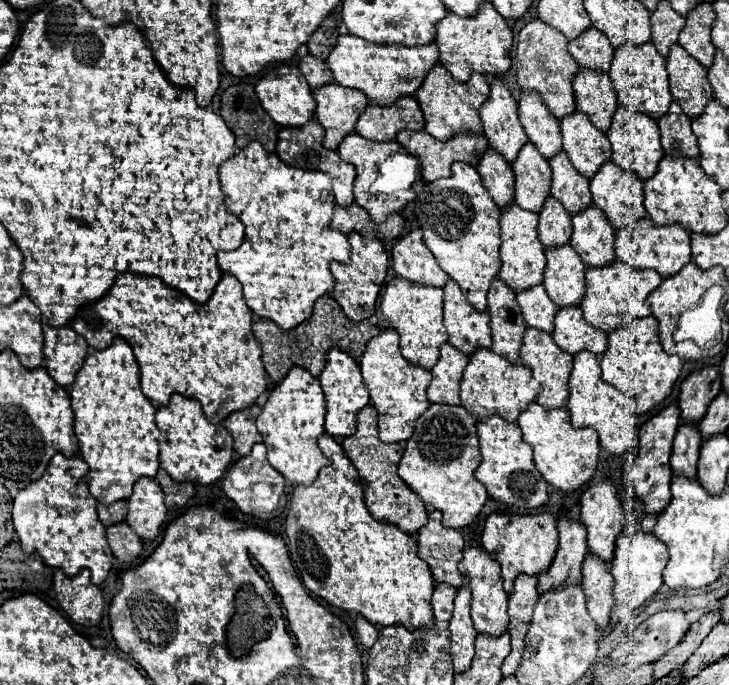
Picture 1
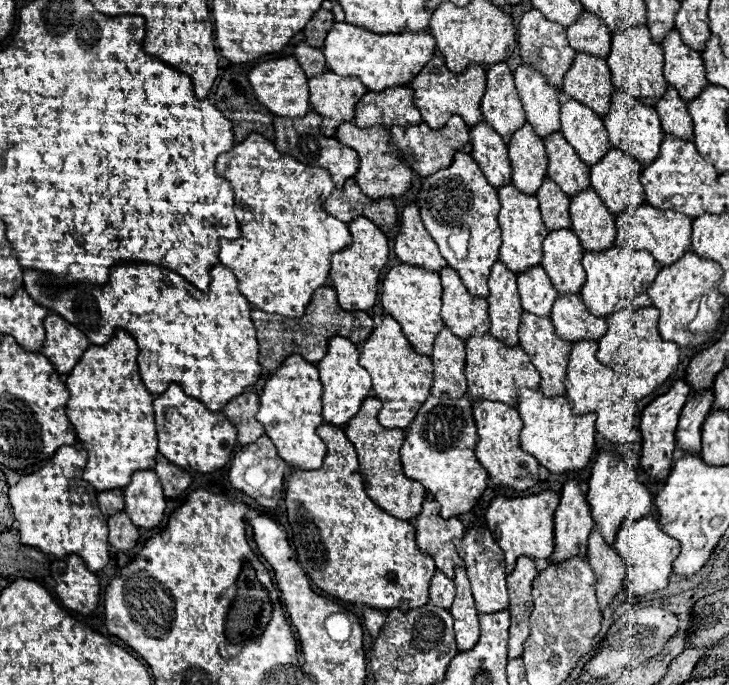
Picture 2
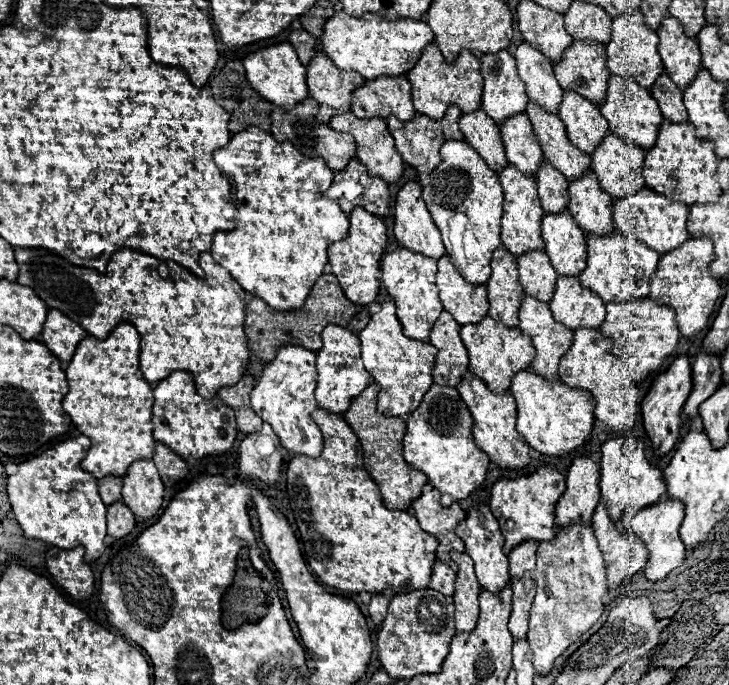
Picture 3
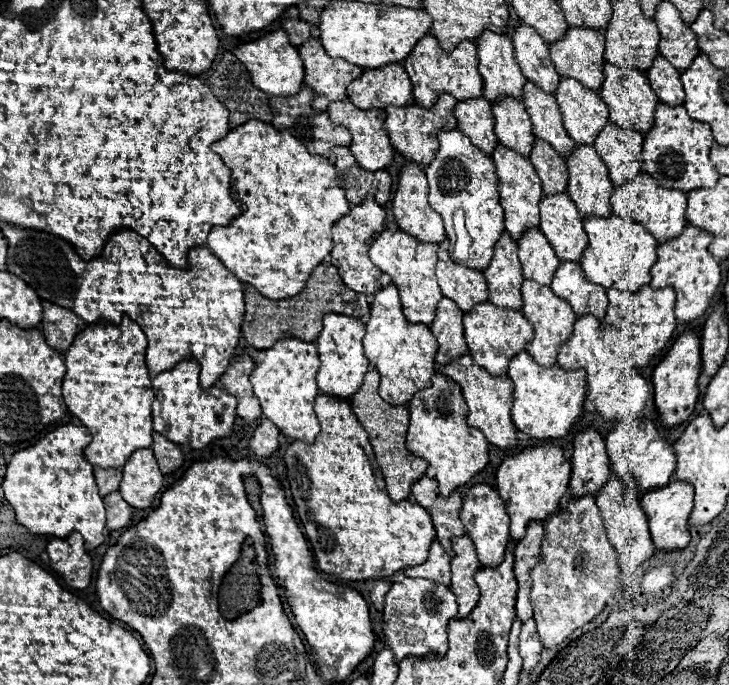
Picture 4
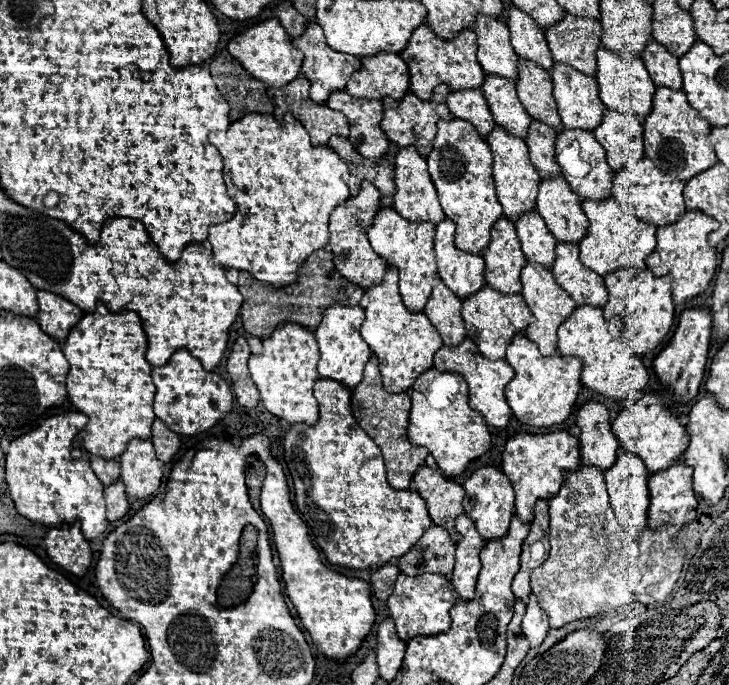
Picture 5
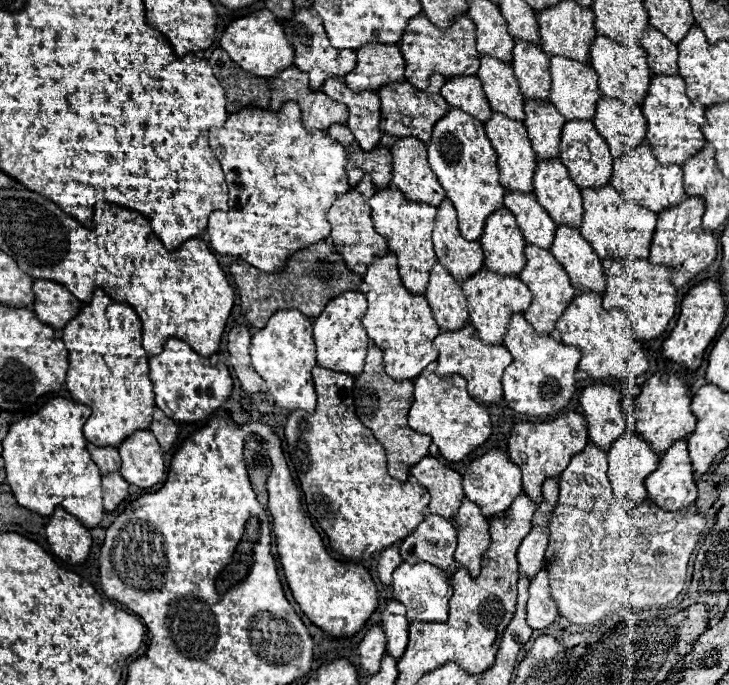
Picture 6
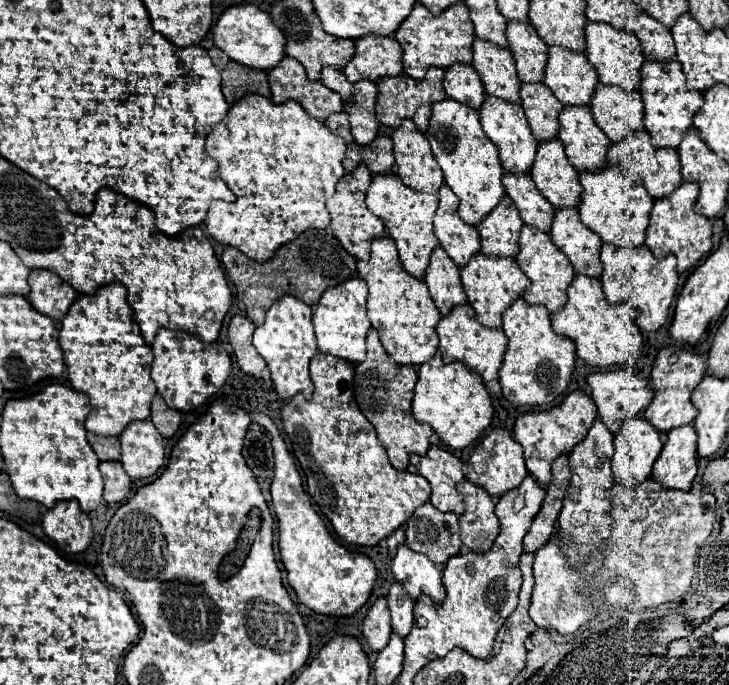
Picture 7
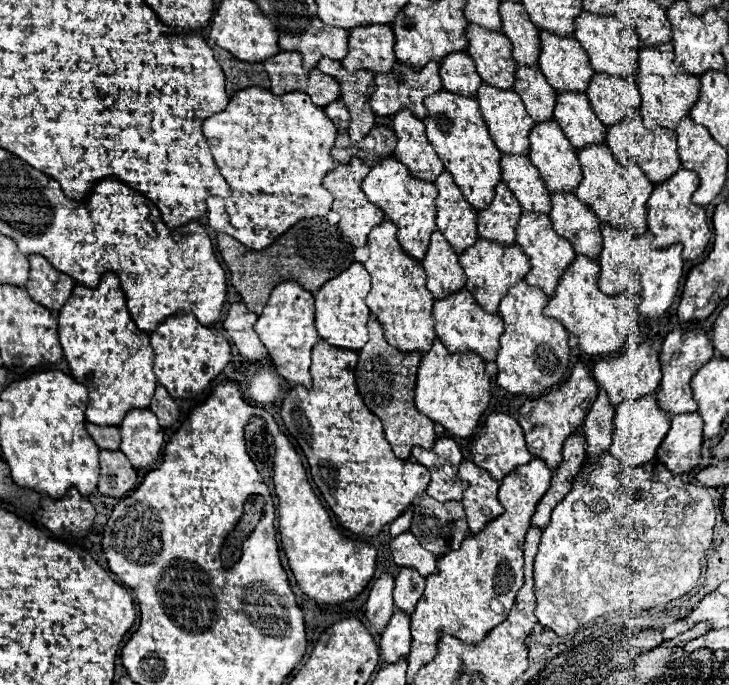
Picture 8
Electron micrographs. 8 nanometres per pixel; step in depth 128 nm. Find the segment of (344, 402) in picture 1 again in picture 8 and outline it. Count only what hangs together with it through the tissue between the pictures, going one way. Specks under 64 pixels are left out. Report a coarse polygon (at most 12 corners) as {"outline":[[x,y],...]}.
{"outline":[[354,262],[316,300],[316,330],[336,348],[368,340],[370,274]]}

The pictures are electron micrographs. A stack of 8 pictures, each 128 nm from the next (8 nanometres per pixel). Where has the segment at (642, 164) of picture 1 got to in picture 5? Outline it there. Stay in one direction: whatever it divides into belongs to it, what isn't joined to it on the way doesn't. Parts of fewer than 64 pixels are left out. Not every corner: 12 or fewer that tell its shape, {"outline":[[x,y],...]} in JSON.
{"outline":[[598,48],[608,110],[650,114],[654,84],[638,56]]}

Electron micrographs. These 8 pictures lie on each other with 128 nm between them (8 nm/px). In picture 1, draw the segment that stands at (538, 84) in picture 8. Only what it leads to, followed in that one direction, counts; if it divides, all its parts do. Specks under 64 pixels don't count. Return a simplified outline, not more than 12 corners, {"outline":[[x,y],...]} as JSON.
{"outline":[[552,196],[546,200],[538,238],[544,248],[570,242],[572,216]]}

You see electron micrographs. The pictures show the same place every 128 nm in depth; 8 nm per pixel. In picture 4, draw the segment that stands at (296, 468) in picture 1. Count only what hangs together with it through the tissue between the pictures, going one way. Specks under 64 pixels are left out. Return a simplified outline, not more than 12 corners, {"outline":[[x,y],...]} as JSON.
{"outline":[[288,338],[250,376],[286,438],[320,432],[316,344]]}

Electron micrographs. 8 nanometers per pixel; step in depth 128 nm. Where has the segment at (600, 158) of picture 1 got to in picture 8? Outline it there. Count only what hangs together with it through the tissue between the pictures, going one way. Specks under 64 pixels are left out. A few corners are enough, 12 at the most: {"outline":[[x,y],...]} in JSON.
{"outline":[[540,32],[538,66],[558,92],[586,92],[594,70],[574,38]]}

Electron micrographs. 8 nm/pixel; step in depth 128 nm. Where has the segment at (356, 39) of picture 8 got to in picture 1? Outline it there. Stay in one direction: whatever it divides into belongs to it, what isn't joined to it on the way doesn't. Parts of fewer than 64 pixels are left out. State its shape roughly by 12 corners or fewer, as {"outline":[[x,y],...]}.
{"outline":[[414,98],[368,106],[356,134],[396,142],[402,130],[424,130]]}

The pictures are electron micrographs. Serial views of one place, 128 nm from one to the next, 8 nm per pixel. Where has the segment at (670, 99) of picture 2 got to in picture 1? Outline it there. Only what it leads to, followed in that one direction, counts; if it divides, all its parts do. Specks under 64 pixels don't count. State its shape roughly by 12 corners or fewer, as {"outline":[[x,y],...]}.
{"outline":[[670,104],[658,122],[666,156],[698,158],[692,120]]}

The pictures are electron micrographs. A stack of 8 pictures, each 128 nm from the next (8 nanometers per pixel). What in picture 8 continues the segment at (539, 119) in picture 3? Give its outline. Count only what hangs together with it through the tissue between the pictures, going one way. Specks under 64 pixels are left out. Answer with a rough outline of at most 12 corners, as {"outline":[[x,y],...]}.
{"outline":[[500,2],[502,32],[514,60],[536,66],[540,30],[522,4]]}

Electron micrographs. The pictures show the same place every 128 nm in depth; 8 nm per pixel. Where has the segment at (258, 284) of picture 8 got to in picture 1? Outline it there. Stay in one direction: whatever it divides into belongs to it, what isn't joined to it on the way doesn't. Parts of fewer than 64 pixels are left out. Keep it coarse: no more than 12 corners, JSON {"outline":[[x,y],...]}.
{"outline":[[322,296],[310,320],[282,332],[258,320],[262,362],[278,384],[294,366],[320,376],[330,348],[358,360],[378,336]]}

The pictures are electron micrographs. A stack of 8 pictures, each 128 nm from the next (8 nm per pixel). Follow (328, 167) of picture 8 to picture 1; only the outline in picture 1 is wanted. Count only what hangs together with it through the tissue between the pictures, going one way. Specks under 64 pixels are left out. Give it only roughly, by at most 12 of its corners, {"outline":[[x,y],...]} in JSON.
{"outline":[[260,142],[220,166],[240,248],[216,254],[282,330],[350,260],[332,178]]}

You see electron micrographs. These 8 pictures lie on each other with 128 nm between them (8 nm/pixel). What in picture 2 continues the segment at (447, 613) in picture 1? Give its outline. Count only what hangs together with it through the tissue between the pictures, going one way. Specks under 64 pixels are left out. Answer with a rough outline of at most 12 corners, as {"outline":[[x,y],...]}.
{"outline":[[442,572],[430,582],[430,602],[450,610],[454,582]]}

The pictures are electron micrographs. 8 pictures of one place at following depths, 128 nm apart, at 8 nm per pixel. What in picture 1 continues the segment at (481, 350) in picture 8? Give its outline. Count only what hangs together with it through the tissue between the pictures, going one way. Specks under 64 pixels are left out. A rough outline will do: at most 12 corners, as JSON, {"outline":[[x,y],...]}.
{"outline":[[478,424],[476,478],[514,514],[548,504],[520,428]]}

